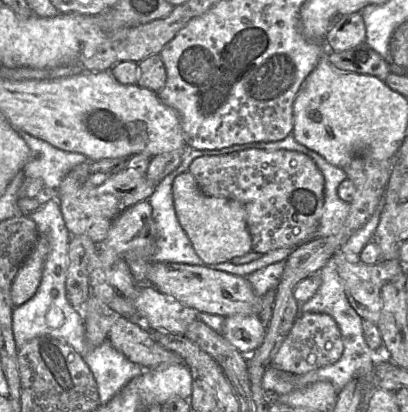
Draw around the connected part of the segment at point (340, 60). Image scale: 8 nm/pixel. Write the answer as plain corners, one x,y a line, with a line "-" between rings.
365,41
343,52
328,52
327,57
341,71
376,76
382,80
391,73
387,62

